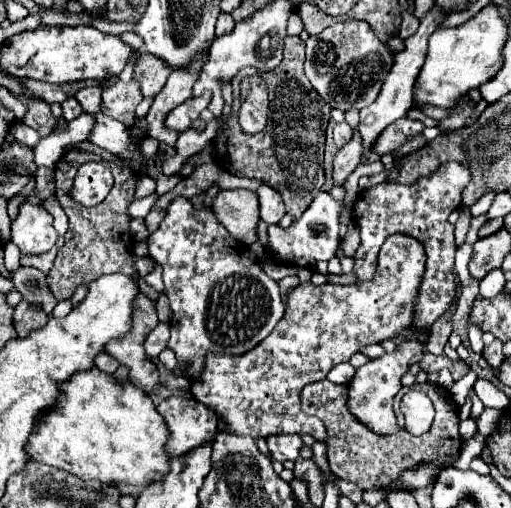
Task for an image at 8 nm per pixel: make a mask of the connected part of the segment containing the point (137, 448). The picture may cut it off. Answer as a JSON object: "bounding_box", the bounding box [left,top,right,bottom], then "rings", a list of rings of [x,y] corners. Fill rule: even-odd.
{"bounding_box":[26,369,170,485],"rings":[[[90,369],[74,373],[70,381],[62,383],[62,397],[58,399],[58,405],[52,407],[50,413],[46,413],[34,427],[26,451],[34,461],[64,469],[78,477],[86,477],[86,481],[102,481],[108,485],[150,485],[162,481],[170,469],[170,455],[166,453],[168,439],[170,431],[166,429],[162,415],[156,411],[150,395],[128,381],[118,383],[110,373]]]}

